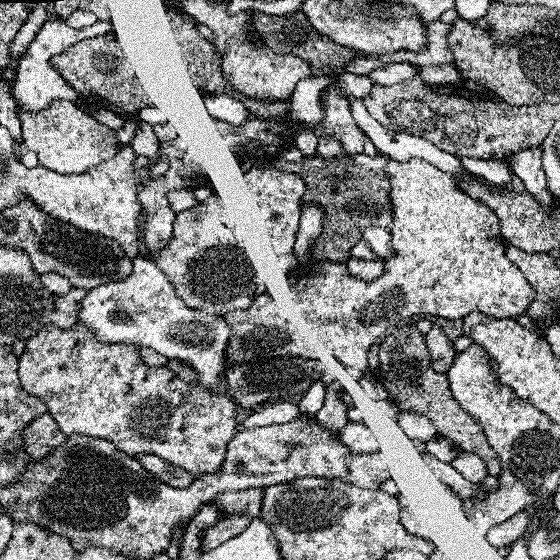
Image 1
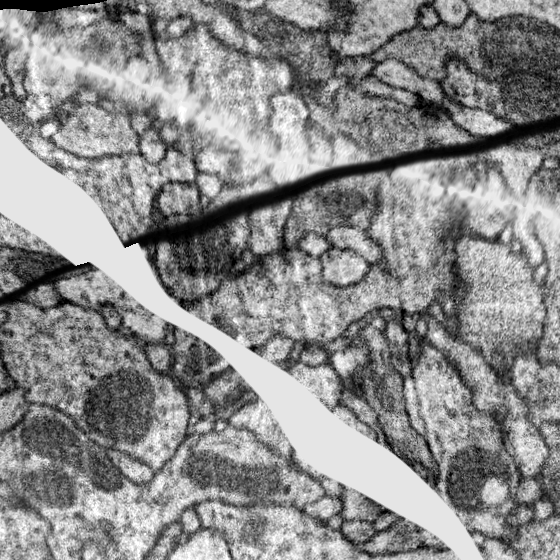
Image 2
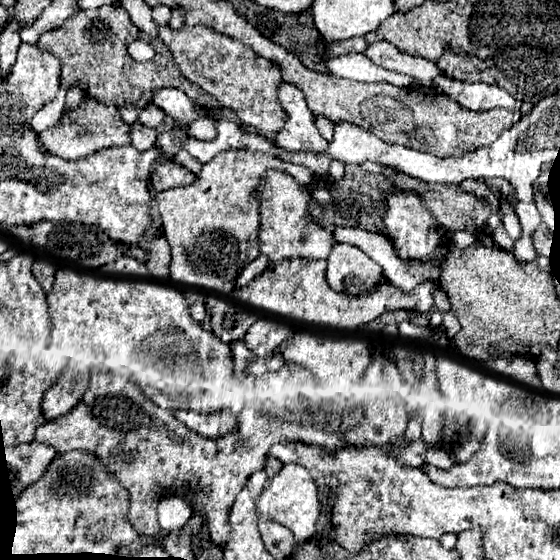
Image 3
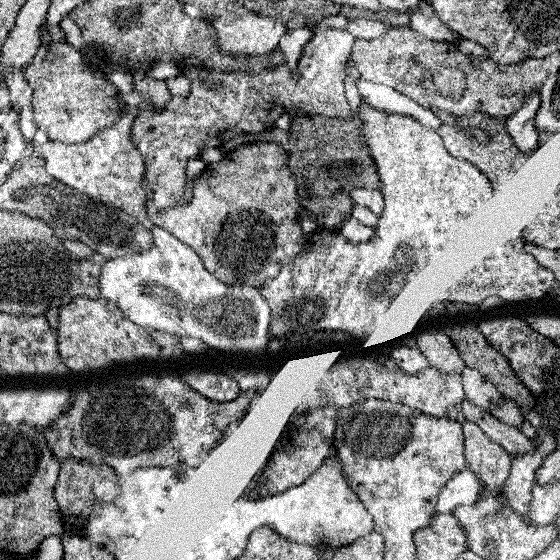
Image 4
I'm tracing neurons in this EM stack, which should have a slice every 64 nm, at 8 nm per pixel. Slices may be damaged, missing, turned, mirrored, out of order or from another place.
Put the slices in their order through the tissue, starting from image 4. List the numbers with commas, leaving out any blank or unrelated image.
4, 1, 2, 3

